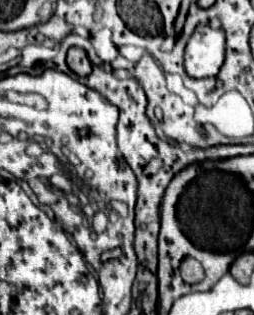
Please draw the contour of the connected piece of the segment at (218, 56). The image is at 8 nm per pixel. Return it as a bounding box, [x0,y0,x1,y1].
[185,25,225,79]

